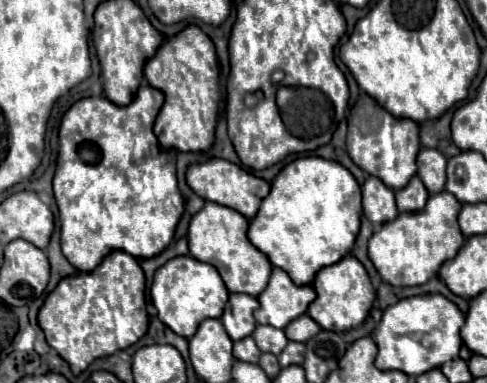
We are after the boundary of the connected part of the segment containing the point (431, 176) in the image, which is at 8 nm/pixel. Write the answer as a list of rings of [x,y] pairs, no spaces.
[[[422,149],[418,153],[418,177],[424,181],[430,195],[444,191],[446,157],[436,149]]]

